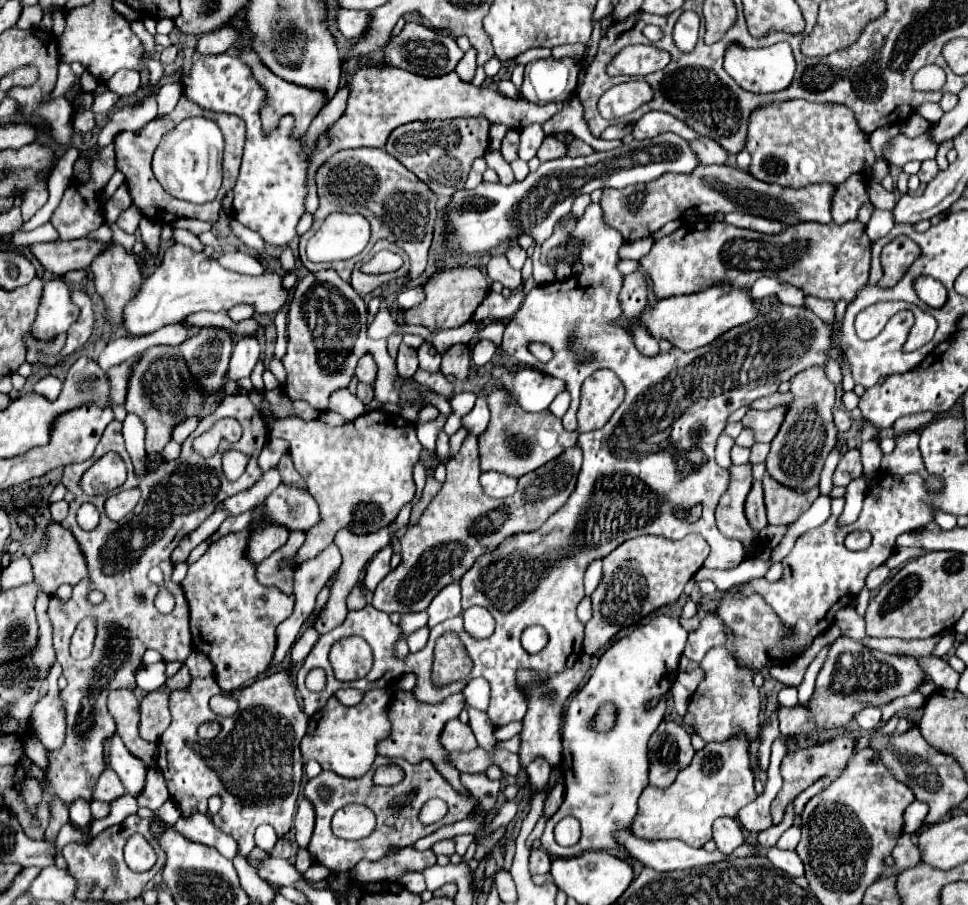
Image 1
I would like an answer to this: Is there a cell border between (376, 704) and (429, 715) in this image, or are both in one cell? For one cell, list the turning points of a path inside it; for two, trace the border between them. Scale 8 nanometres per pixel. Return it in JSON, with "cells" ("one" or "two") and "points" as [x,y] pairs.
{"cells":"two","points":[[379,755],[379,750],[377,749],[379,743],[391,736],[391,722],[387,709],[388,704],[393,698],[394,690]]}

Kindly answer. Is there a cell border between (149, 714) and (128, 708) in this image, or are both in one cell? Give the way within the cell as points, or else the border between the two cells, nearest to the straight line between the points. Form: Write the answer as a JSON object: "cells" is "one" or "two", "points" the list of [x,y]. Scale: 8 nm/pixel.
{"cells":"two","points":[[140,700],[140,736],[142,737],[143,741],[149,743],[157,743]]}

